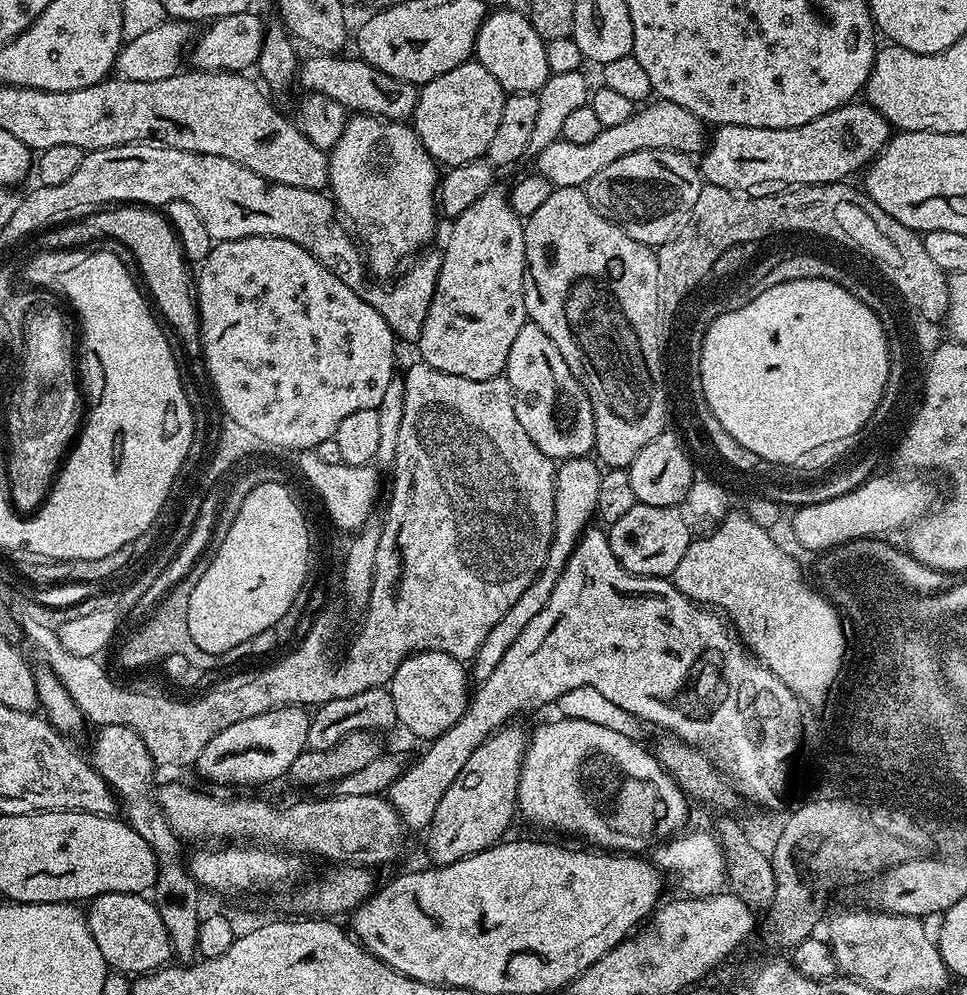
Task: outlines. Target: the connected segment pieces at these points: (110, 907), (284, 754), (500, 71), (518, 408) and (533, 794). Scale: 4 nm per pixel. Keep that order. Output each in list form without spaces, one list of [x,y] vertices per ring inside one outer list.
[[[107,892],[98,894],[87,905],[86,915],[90,934],[94,934],[94,942],[98,950],[102,950],[102,958],[109,969],[120,974],[147,974],[165,967],[173,959],[172,947],[166,934],[166,926],[158,914],[156,905],[147,895],[139,892]]]
[[[300,706],[272,708],[266,714],[242,718],[242,722],[226,726],[222,734],[214,734],[214,738],[206,742],[206,750],[202,750],[202,754],[195,762],[195,771],[200,771],[206,779],[213,780],[216,784],[268,784],[271,780],[287,774],[294,758],[298,758],[298,754],[302,754],[308,748],[309,719],[309,713]]]
[[[500,8],[497,12],[489,11],[485,15],[482,26],[478,30],[474,58],[479,64],[486,66],[486,70],[490,70],[494,78],[498,78],[498,82],[508,94],[513,92],[539,93],[550,75],[546,62],[546,41],[540,37],[538,30],[534,30],[534,26],[528,21],[523,11],[515,12],[512,8]]]
[[[526,322],[522,330],[518,330],[518,338],[514,338],[514,346],[510,346],[506,375],[514,394],[514,414],[518,414],[518,422],[522,422],[526,434],[530,434],[530,442],[534,442],[542,454],[551,460],[563,462],[588,456],[595,449],[594,410],[590,406],[590,398],[580,385],[580,379],[570,374],[570,366],[566,366],[566,358],[558,354],[558,346],[554,346],[554,342],[550,342],[550,338],[546,338],[536,324]]]
[[[555,719],[538,725],[528,736],[528,748],[524,752],[524,760],[520,764],[520,781],[516,791],[516,807],[521,817],[525,816],[530,823],[537,824],[540,828],[549,828],[552,832],[569,832],[572,836],[581,836],[582,839],[589,840],[592,843],[589,845],[600,850],[607,850],[612,854],[644,854],[647,848],[649,850],[655,849],[661,842],[672,839],[673,836],[683,833],[689,827],[689,797],[677,784],[676,777],[660,764],[651,751],[647,752],[639,744],[641,742],[639,739],[626,734],[618,734],[618,730],[609,730],[607,726],[598,726],[594,722]]]

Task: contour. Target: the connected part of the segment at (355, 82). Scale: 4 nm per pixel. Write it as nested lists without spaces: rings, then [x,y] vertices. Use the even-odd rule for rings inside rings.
[[[312,54],[308,61],[301,63],[298,68],[298,84],[309,93],[317,92],[334,102],[338,102],[343,108],[347,108],[352,114],[367,114],[370,116],[380,116],[383,120],[398,120],[401,122],[411,121],[416,103],[420,97],[417,85],[406,82],[402,78],[390,78],[390,74],[382,74],[374,66],[370,66],[364,60],[353,58],[353,60],[343,60],[345,57],[340,54]]]

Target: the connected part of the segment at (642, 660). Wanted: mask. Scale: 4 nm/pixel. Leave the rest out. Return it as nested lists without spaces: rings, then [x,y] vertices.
[[[589,526],[584,529],[549,602],[511,643],[490,676],[479,681],[480,689],[471,693],[468,709],[462,718],[454,722],[450,730],[431,741],[425,747],[428,749],[413,764],[411,761],[388,787],[386,799],[400,815],[405,829],[412,831],[413,828],[420,833],[427,829],[434,818],[434,810],[438,810],[438,802],[442,802],[442,794],[450,790],[450,782],[454,782],[462,766],[466,766],[466,758],[470,758],[470,754],[474,754],[486,738],[505,727],[511,716],[532,712],[543,704],[555,705],[562,694],[579,688],[598,690],[602,698],[610,698],[614,706],[626,710],[645,725],[657,724],[677,741],[691,745],[697,753],[705,752],[703,755],[731,781],[735,791],[743,799],[745,796],[746,801],[754,805],[757,800],[774,800],[774,794],[782,783],[782,754],[773,754],[772,760],[768,760],[761,747],[749,739],[748,719],[743,713],[747,701],[743,696],[759,694],[772,704],[788,704],[793,703],[792,693],[744,647],[733,629],[715,611],[682,594],[671,579],[630,574],[620,565],[618,558],[614,558],[608,533],[603,527],[600,528]]]

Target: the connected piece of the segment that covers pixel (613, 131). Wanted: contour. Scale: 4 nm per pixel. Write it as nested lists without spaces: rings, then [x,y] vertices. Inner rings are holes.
[[[656,98],[637,107],[632,116],[626,118],[626,122],[620,123],[619,126],[603,128],[590,142],[566,142],[563,138],[555,140],[535,157],[535,171],[545,176],[552,183],[553,189],[584,188],[590,182],[590,178],[598,174],[598,170],[606,170],[610,162],[618,162],[618,158],[626,158],[626,154],[634,154],[638,150],[703,153],[706,147],[704,131],[704,121],[698,119],[690,110],[686,110],[686,106],[678,106],[669,100]]]

